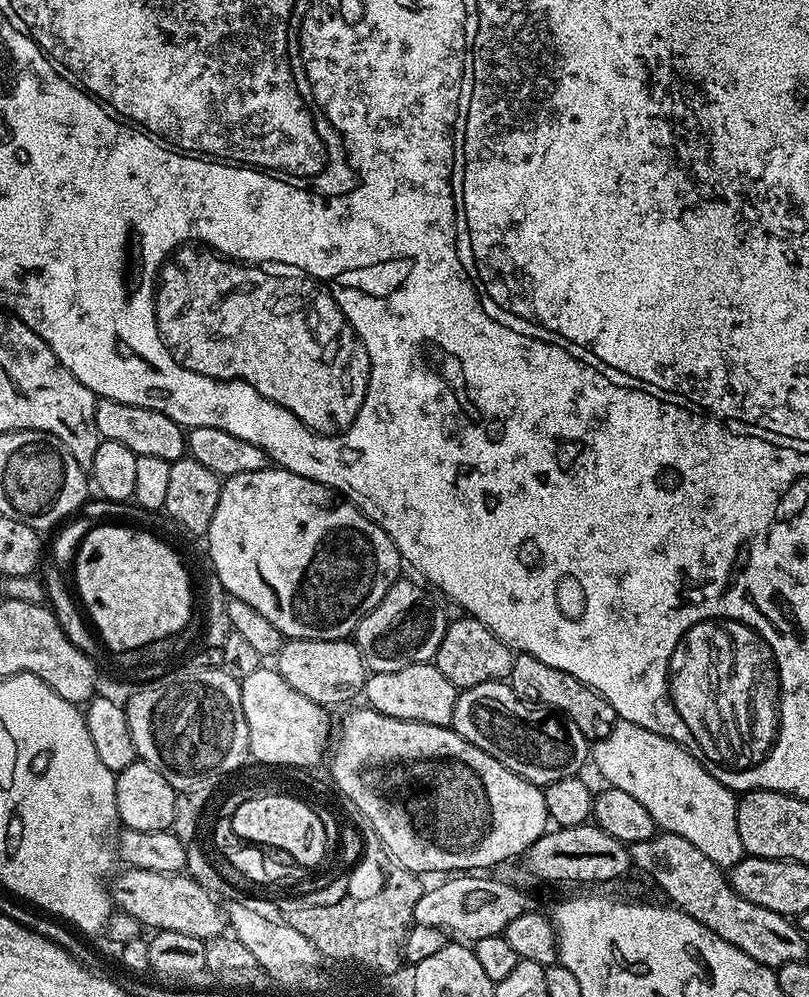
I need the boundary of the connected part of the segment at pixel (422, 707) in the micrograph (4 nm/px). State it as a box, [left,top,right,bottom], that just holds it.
[362,662,458,728]

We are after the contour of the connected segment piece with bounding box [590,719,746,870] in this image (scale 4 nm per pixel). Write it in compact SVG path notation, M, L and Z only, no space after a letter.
M617 719L614 730L606 734L606 738L595 741L590 748L590 760L596 768L609 780L609 785L618 790L626 790L630 798L642 802L646 806L646 814L650 814L652 824L657 829L673 832L686 842L694 842L710 862L714 862L722 869L733 868L739 860L743 860L746 853L742 846L742 838L738 838L738 822L736 821L737 793L729 785L718 782L716 776L711 776L708 769L693 758L691 752L678 742L674 742L662 734L654 734L634 722Z

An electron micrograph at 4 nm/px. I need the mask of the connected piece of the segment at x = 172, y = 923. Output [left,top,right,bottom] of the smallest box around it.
[116,868,226,942]

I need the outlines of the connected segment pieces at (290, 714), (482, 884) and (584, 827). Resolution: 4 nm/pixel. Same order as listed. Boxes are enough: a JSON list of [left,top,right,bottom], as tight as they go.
[[240,666,334,769],[414,874,533,942],[526,822,632,884]]

